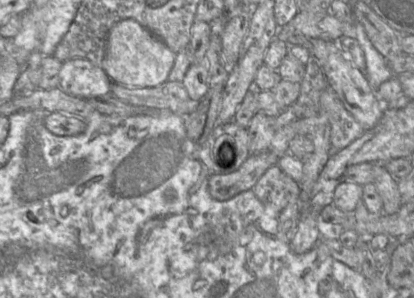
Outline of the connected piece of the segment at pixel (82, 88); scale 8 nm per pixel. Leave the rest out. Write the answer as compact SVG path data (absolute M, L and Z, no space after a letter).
M81 58L63 62L59 71L59 88L81 99L111 93L111 82L101 67Z

